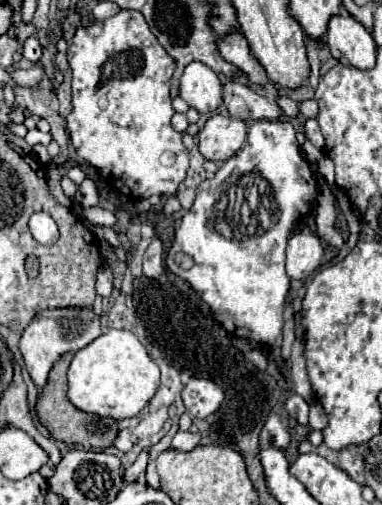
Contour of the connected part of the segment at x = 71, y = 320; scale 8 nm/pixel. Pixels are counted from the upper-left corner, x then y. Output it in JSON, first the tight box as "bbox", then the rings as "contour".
{"bbox":[19,307,101,389],"contour":[[[73,307],[73,309],[47,309],[47,311],[43,311],[23,331],[23,337],[19,341],[19,349],[21,349],[21,355],[25,359],[25,365],[27,365],[27,371],[33,379],[33,383],[39,389],[43,389],[43,385],[47,385],[49,371],[53,369],[55,361],[59,361],[59,357],[63,353],[67,353],[67,351],[75,353],[75,351],[83,349],[99,335],[101,335],[101,323],[99,323],[99,317],[91,309]]]}

